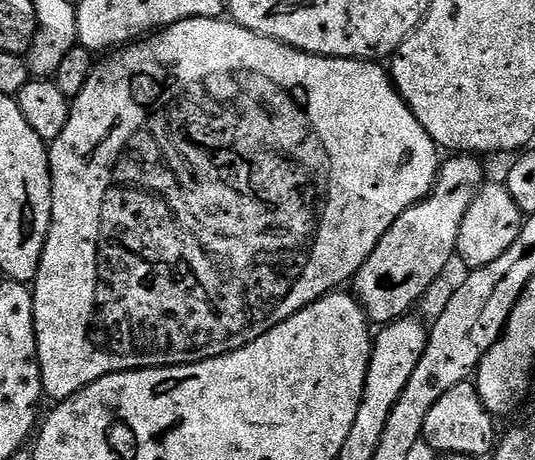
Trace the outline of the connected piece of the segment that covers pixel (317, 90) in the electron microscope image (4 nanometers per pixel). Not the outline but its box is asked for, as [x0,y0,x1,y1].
[30,18,442,402]

